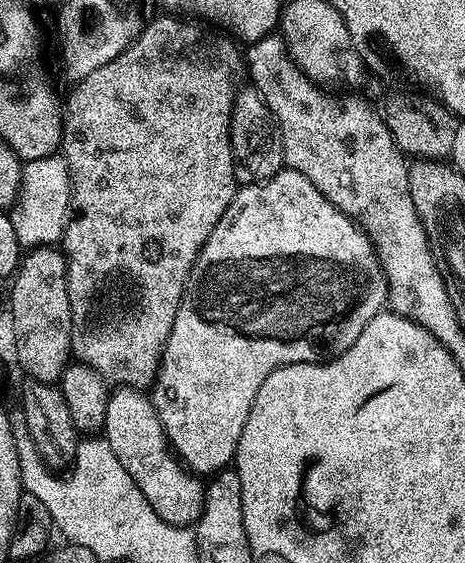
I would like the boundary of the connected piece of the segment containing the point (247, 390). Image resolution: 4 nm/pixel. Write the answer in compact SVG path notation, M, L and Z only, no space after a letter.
M283 167L271 179L262 185L243 185L240 191L235 192L232 203L228 203L228 211L216 223L212 235L204 243L204 247L194 260L192 271L186 280L186 290L182 296L180 307L176 311L176 319L172 323L172 331L166 340L162 358L158 364L158 373L153 379L152 400L154 409L162 421L162 432L166 434L167 442L175 454L180 458L183 466L194 475L213 475L229 466L234 459L234 452L240 443L240 435L244 431L244 423L248 423L248 411L252 411L252 403L256 399L256 391L260 391L260 383L272 375L281 365L316 361L325 363L338 357L356 339L360 339L360 331L368 327L368 323L377 313L383 312L388 301L388 284L386 272L382 269L382 260L378 257L378 250L374 247L369 234L362 229L357 220L344 215L304 175L295 169Z

